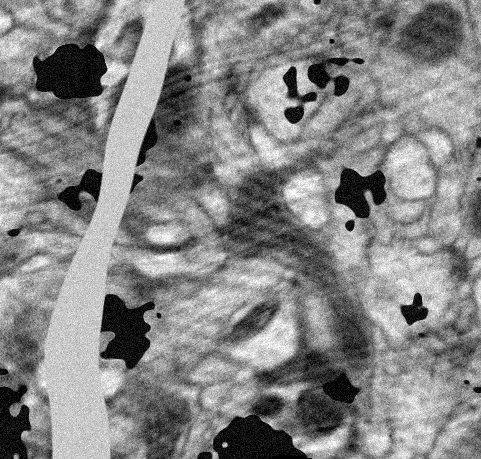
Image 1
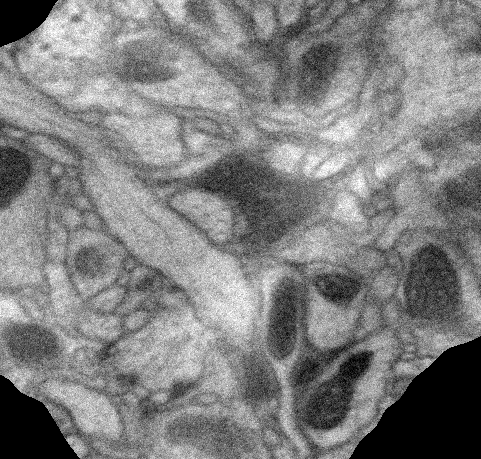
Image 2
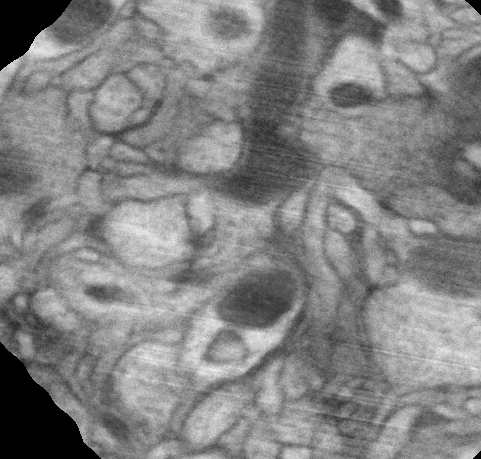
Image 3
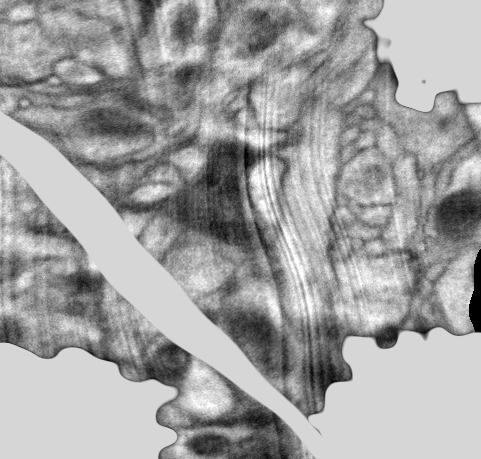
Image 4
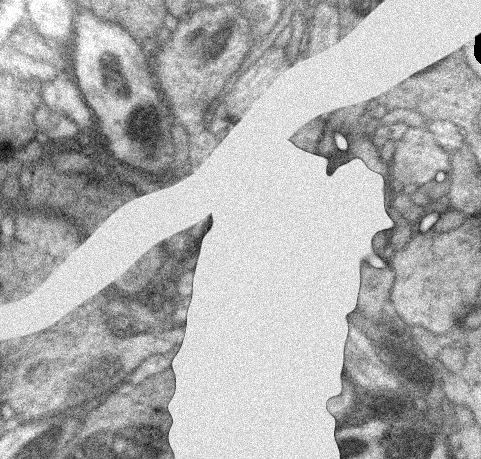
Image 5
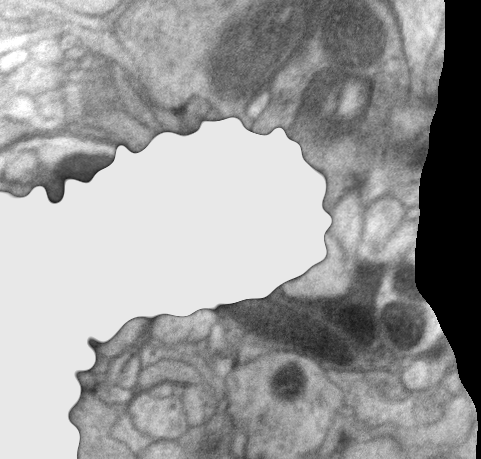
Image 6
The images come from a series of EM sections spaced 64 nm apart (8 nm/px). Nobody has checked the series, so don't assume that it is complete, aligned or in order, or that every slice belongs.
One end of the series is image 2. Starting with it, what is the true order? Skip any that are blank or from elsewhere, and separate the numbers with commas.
2, 4, 5, 1, 3, 6

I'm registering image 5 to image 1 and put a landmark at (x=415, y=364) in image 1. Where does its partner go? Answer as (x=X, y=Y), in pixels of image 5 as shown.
(x=474, y=349)

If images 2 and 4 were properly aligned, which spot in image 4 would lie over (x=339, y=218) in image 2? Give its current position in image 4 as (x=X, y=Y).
(x=161, y=252)

